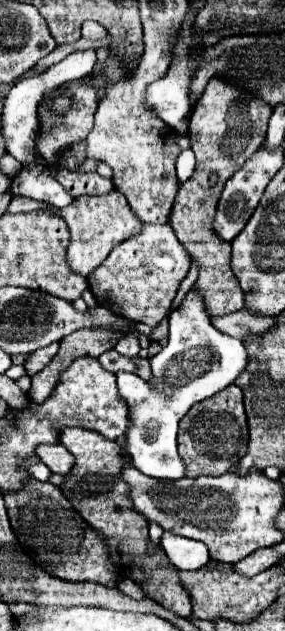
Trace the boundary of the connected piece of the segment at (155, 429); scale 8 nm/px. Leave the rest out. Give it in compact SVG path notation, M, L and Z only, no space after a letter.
M192 286L182 304L170 312L168 326L168 344L150 358L152 380L148 382L130 372L120 372L116 378L118 396L128 406L130 414L130 428L126 430L124 448L132 466L154 478L178 480L184 476L184 462L176 450L178 422L196 402L202 402L230 386L236 376L244 372L248 354L238 338L222 334L212 326L202 294L196 286Z

